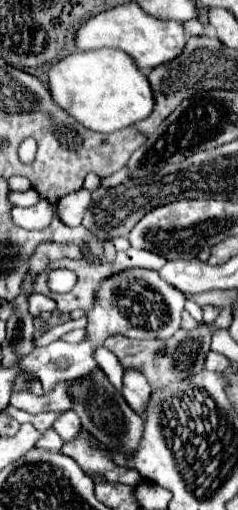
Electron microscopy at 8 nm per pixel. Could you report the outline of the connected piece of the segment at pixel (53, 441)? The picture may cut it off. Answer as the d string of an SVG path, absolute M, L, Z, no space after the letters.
M50 429L42 435L42 437L36 442L35 446L59 452L63 444L64 441L60 438L56 431L54 429Z

